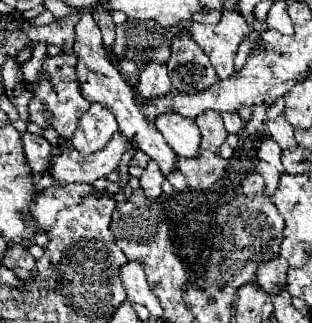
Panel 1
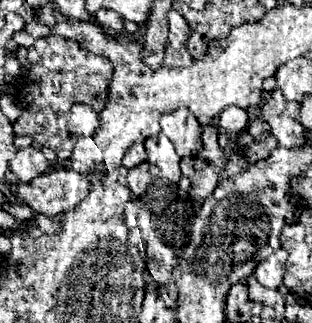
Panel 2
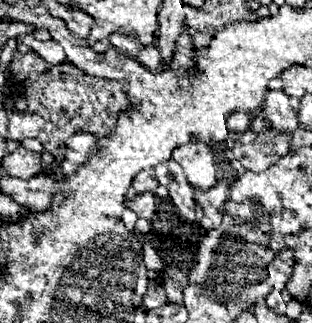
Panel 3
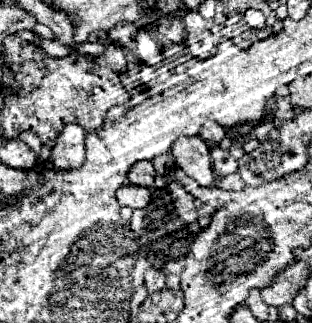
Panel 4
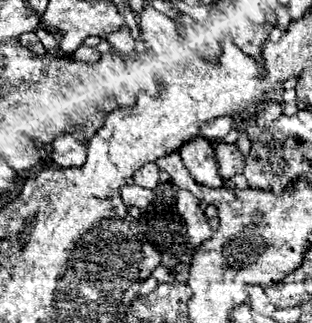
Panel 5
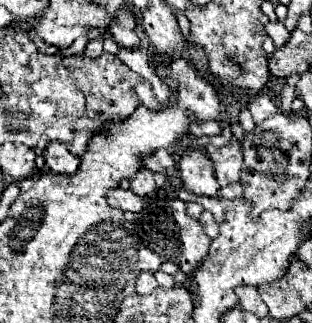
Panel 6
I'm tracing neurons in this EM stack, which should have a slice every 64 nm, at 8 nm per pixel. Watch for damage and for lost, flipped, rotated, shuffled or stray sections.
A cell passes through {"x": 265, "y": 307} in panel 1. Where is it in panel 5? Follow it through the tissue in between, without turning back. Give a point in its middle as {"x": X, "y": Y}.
{"x": 241, "y": 321}

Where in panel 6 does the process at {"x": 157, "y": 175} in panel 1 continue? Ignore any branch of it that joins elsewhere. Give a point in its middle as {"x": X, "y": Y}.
{"x": 123, "y": 200}

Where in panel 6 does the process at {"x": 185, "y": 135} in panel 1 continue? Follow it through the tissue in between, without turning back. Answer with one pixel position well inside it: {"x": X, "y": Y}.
{"x": 195, "y": 168}

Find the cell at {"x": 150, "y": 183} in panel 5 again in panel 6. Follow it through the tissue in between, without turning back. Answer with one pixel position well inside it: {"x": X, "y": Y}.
{"x": 142, "y": 185}

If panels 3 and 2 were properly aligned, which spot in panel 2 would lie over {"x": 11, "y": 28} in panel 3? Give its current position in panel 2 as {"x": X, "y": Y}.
{"x": 13, "y": 30}

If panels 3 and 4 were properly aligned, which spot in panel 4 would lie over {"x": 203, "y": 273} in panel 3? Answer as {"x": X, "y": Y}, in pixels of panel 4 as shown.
{"x": 199, "y": 263}

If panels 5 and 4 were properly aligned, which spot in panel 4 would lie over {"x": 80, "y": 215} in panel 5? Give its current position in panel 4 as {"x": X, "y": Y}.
{"x": 76, "y": 218}

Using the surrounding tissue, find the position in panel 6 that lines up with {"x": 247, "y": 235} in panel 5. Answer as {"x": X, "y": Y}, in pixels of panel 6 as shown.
{"x": 243, "y": 238}

